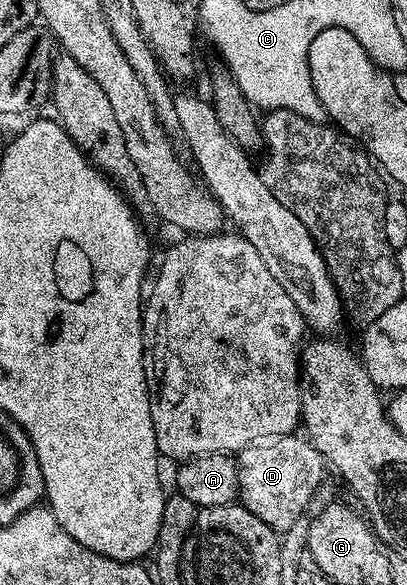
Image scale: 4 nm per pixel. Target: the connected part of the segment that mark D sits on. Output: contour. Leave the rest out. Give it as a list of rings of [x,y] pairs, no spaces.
[[[283,436],[265,444],[251,444],[237,451],[236,461],[241,505],[275,532],[291,530],[298,523],[322,482],[323,456],[302,436]]]

